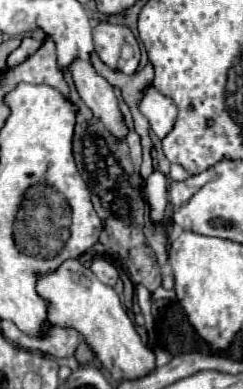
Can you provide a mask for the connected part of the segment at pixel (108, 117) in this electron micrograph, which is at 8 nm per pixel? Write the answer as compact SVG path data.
M75 61L71 65L71 75L85 105L117 141L123 141L129 133L129 127L125 125L113 87L101 75L97 75L93 65L87 61Z

